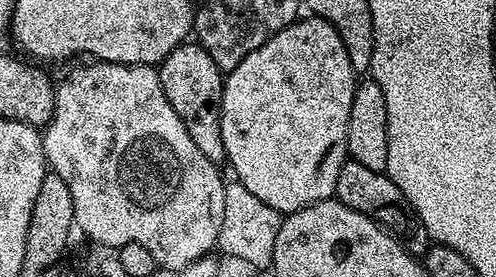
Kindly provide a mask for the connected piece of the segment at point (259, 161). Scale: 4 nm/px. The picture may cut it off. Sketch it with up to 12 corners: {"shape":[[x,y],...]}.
{"shape":[[296,19],[226,73],[234,179],[280,214],[334,193],[357,74]]}

